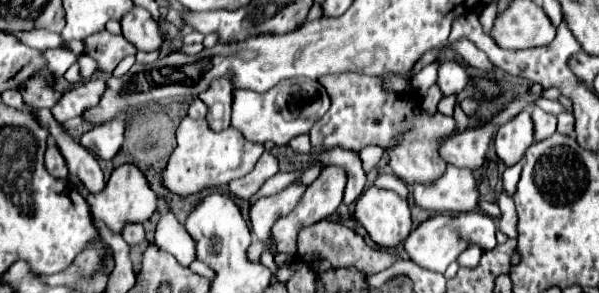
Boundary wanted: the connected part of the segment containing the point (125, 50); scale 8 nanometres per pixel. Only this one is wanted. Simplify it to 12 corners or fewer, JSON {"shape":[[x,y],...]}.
{"shape":[[109,31],[87,37],[85,53],[99,69],[113,71],[137,49]]}

